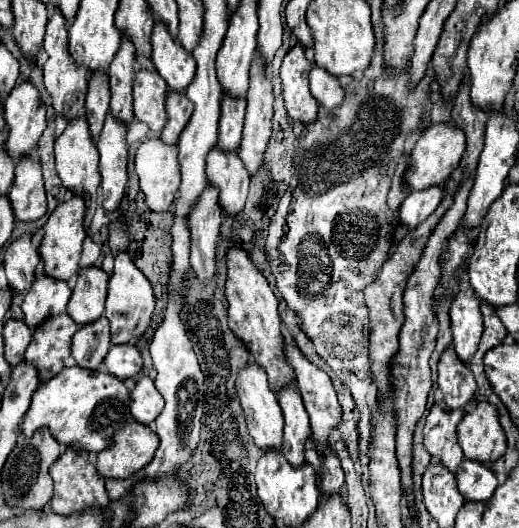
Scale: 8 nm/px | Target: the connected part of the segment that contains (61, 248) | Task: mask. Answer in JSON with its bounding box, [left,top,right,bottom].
[38,197,86,281]

